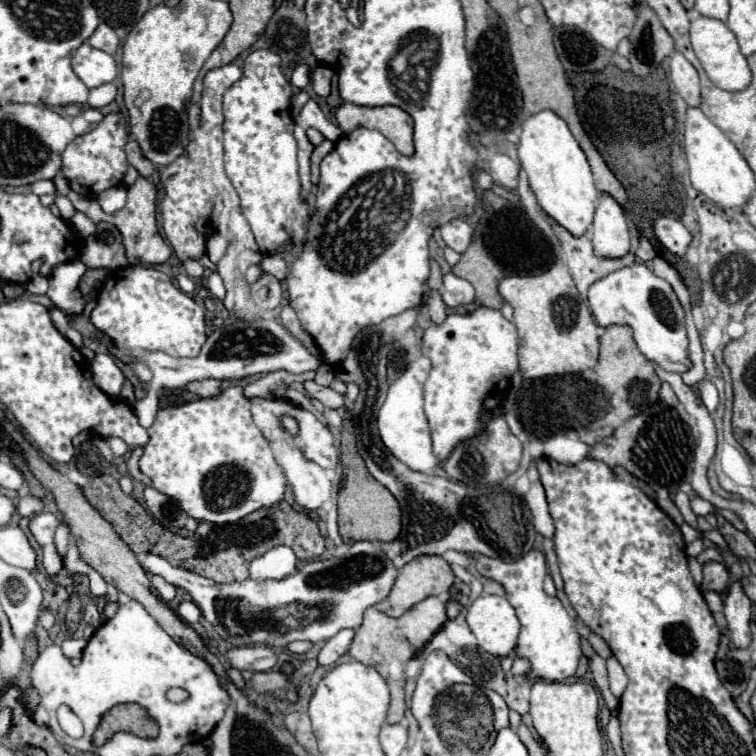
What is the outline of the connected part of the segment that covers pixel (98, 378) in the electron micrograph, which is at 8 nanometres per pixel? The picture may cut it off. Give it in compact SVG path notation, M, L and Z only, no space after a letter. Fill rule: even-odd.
M99 352L95 356L95 360L91 362L91 374L93 374L93 382L109 396L119 396L121 386L125 382L123 372L119 370L119 366L115 364L115 358L109 354Z

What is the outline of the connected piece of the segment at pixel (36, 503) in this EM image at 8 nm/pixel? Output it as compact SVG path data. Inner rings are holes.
M25 496L25 498L21 498L19 504L17 504L17 514L19 514L19 516L25 516L25 518L31 518L31 516L39 514L43 508L45 508L45 504L43 504L41 498Z

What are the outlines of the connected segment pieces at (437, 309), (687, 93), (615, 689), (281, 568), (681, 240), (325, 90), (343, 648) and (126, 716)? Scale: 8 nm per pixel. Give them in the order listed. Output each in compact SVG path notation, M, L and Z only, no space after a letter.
M429 292L429 300L427 300L427 308L429 308L429 314L431 314L431 320L435 324L441 324L445 318L447 318L447 306L443 304L439 292Z
M681 52L671 54L671 80L677 88L677 92L683 96L683 100L689 106L699 106L701 104L701 88L699 88L699 76L697 70L685 60Z
M609 656L609 658L607 658L607 672L609 672L609 684L611 684L611 692L613 692L613 694L615 694L615 698L619 700L619 698L623 696L625 688L627 688L629 678L627 678L625 670L621 668L621 664L617 662L617 658L615 658L615 656Z
M275 546L263 556L255 558L249 566L249 576L257 582L281 580L289 576L297 566L297 556L289 546Z
M663 216L663 218L659 218L655 222L655 228L653 230L655 230L655 236L659 238L659 242L669 252L673 252L677 256L685 256L687 246L691 244L693 236L691 236L691 232L679 220L673 220L673 218Z
M317 66L311 74L311 82L313 82L313 90L317 96L329 96L331 92L331 68L325 66Z
M341 630L331 640L327 640L323 644L319 656L317 656L319 666L331 666L331 664L335 664L349 650L351 640L353 640L353 630Z
M117 704L103 718L113 718L117 730L135 732L137 736L153 736L153 728L157 728L155 720L151 720L149 712L139 704Z

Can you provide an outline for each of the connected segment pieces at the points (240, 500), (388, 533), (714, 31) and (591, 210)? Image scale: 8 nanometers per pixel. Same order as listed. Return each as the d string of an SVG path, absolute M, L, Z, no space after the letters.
M229 386L217 396L177 402L159 408L153 426L147 428L149 442L143 446L143 456L139 460L141 472L151 478L155 490L169 498L175 498L179 506L199 522L237 522L259 508L275 506L283 500L287 480L273 458L269 442L255 426L249 408L251 400L243 396L243 386Z
M345 420L345 426L341 432L341 460L343 460L343 474L345 474L343 488L339 490L339 532L341 532L341 538L347 542L359 542L359 540L391 542L391 540L395 540L401 530L399 504L393 498L393 494L367 472L367 466L357 452L355 434L353 434L349 420Z
M707 16L693 20L691 22L691 44L705 74L717 88L727 90L727 92L739 92L751 84L751 70L747 66L747 58L741 54L735 34L727 28L725 22L707 18Z
M543 110L525 120L519 140L519 160L545 214L569 230L573 236L583 236L593 222L599 190L595 188L581 146L573 138L567 124L555 112Z

